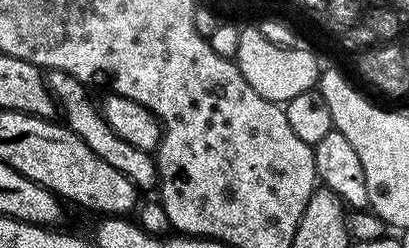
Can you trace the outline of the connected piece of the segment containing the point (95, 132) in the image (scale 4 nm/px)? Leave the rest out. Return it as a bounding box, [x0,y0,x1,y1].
[46,70,160,190]

